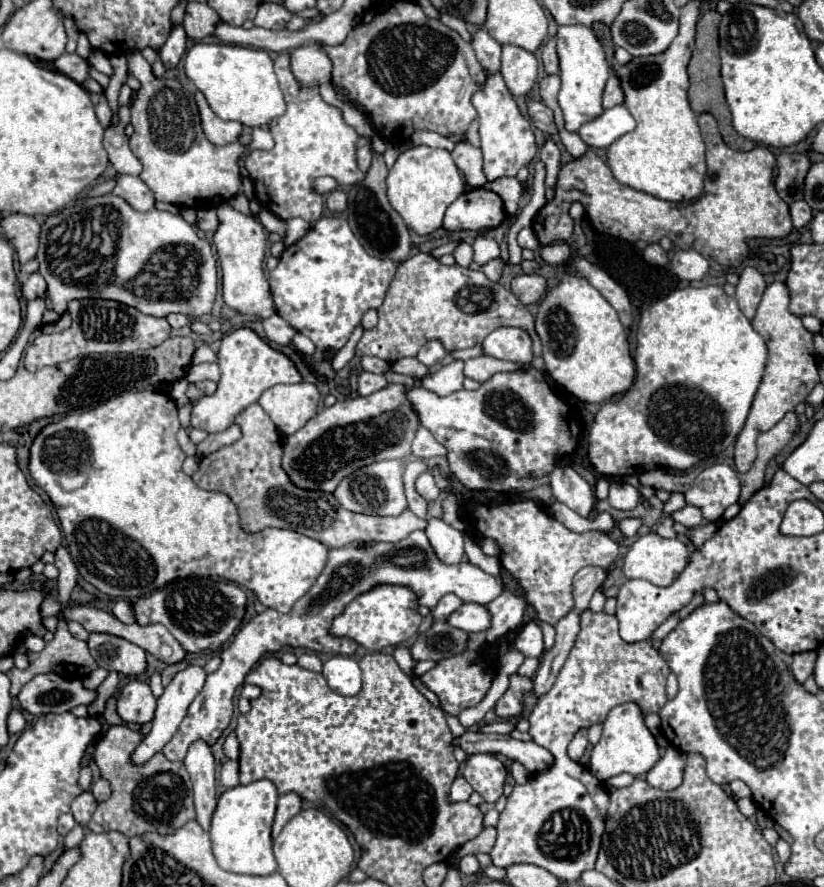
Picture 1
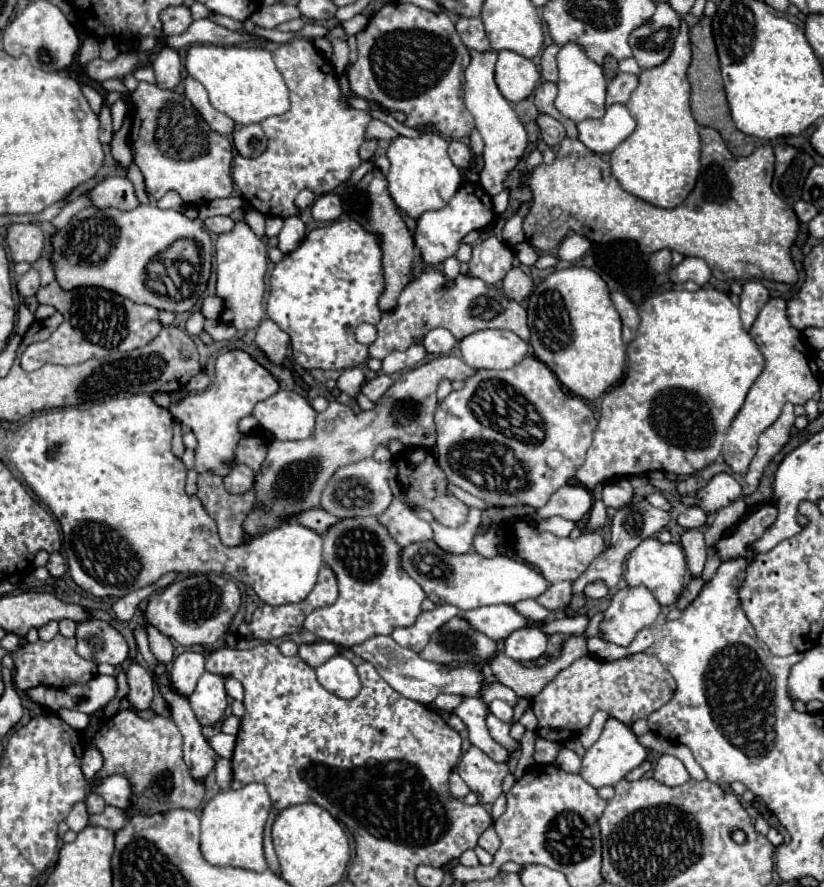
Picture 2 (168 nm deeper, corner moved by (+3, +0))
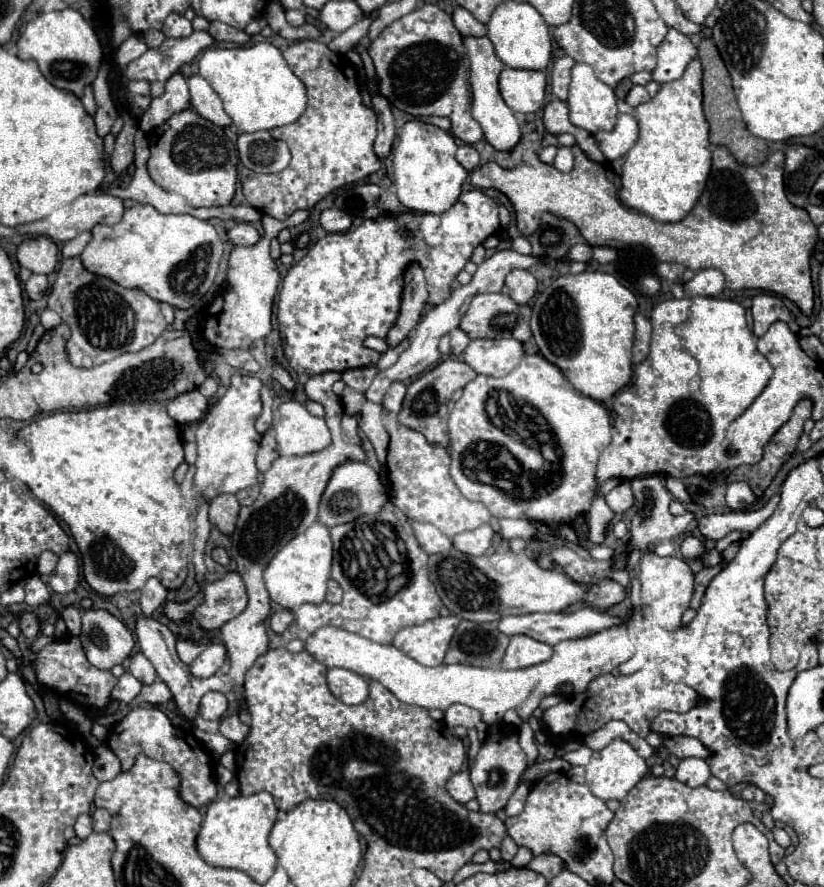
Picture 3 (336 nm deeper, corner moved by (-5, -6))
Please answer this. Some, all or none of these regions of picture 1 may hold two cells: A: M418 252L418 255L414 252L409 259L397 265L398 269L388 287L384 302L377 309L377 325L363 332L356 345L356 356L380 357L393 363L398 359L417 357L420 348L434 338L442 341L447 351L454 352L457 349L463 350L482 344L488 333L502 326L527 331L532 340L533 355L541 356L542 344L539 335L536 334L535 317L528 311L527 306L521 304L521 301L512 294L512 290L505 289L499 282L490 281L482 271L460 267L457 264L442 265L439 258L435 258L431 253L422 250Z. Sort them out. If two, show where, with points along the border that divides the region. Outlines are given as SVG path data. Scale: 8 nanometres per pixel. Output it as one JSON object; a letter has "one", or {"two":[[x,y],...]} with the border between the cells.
{"A":"one"}

